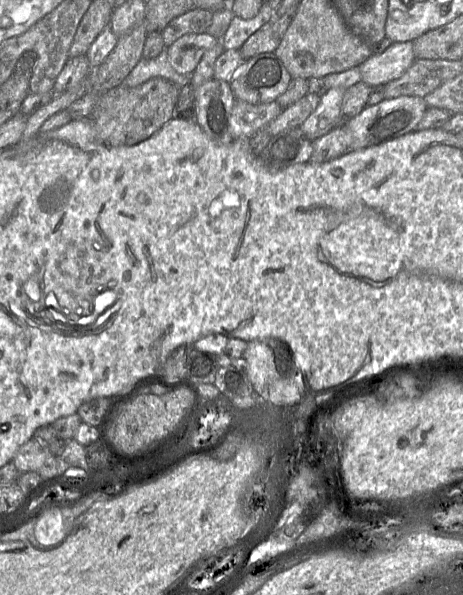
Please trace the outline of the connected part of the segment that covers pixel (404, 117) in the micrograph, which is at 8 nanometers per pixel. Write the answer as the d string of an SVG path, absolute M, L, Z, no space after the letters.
M416 96L384 99L376 105L366 106L345 125L351 133L349 151L365 149L412 132L427 110L424 98Z

